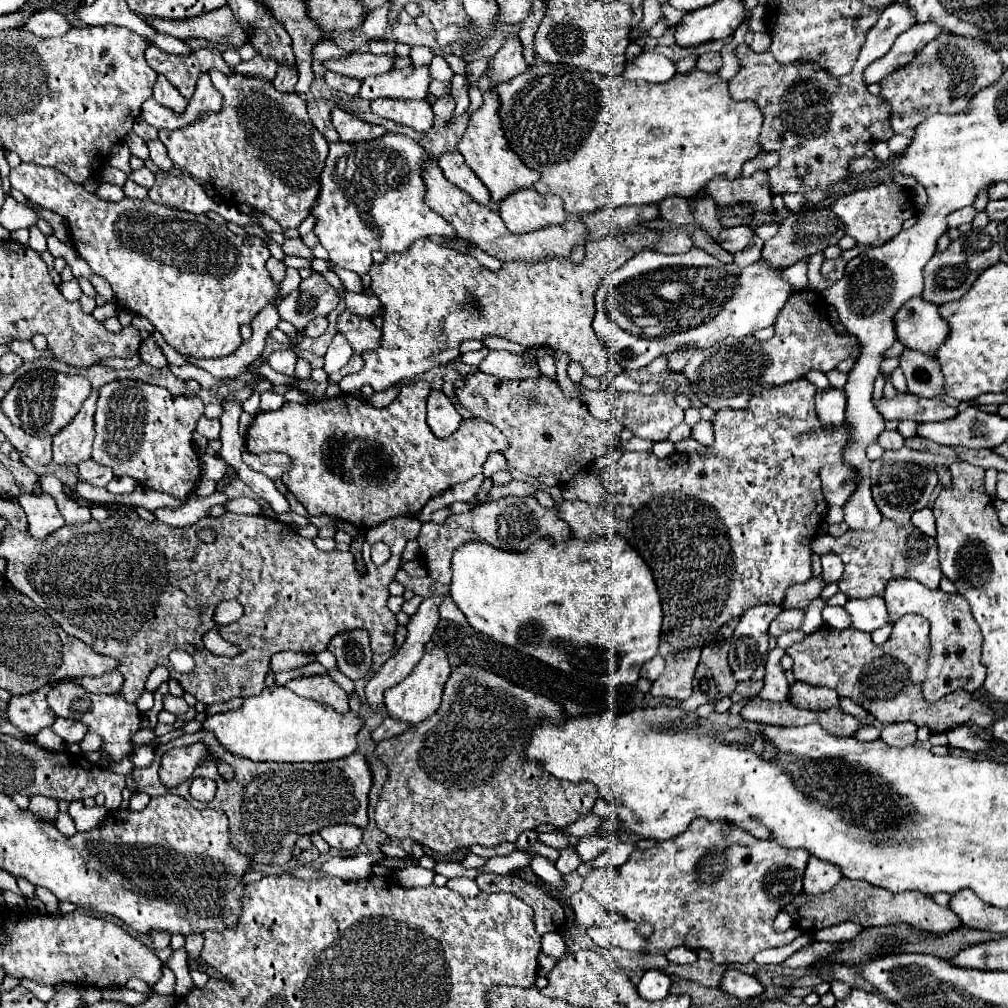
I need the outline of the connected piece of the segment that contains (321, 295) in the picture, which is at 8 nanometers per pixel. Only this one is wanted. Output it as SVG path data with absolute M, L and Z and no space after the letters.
M313 272L309 278L301 280L299 286L301 288L293 290L291 296L281 300L279 316L281 320L291 322L297 330L303 330L313 318L327 316L335 310L339 304L339 294L319 272Z

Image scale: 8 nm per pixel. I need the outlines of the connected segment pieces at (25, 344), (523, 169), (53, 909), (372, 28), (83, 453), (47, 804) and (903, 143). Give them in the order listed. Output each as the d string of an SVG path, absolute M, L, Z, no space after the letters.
M15 340L9 344L13 352L17 352L25 362L31 362L31 360L39 360L39 358L55 358L55 354L45 348L45 350L35 350L35 346L31 344L31 340Z
M483 92L483 106L469 118L469 126L467 132L463 134L461 142L459 142L459 152L463 154L467 166L479 176L479 180L489 188L491 192L491 200L493 202L503 202L505 196L523 190L523 188L533 188L533 184L539 180L539 172L527 168L519 156L515 156L515 152L511 152L511 148L507 148L507 140L503 140L503 130L499 128L499 102L495 100L495 96L487 96L487 92Z
M37 888L37 896L39 896L39 900L47 906L47 912L49 914L57 914L59 912L59 908L57 908L57 898L51 894L51 892L47 892L45 888Z
M387 2L387 4L381 6L381 8L377 8L377 10L375 10L373 14L369 14L367 20L363 22L363 32L369 34L371 40L381 40L381 38L385 38L389 6L391 6L391 2Z
M97 390L85 400L79 414L53 436L53 462L57 464L77 464L91 458L93 444L93 412L95 412Z
M33 796L31 798L31 804L29 804L29 810L35 816L39 816L39 820L43 820L47 824L55 824L57 814L59 814L57 802L51 800L51 798L43 798L43 796Z
M893 136L887 144L889 144L891 158L897 158L897 156L901 154L901 150L905 150L905 148L911 144L911 140L907 140L907 138L903 138L903 136Z

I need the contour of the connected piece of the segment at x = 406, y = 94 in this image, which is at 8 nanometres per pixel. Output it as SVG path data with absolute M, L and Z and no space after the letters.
M407 66L407 68L401 68L401 70L391 70L391 72L363 80L357 96L361 100L425 98L429 82L431 82L429 68Z

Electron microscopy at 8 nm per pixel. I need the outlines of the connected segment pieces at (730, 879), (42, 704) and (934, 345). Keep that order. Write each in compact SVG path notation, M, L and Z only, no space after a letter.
M695 820L691 824L691 828L687 828L687 832L667 840L667 844L657 844L649 850L639 850L635 848L635 852L631 854L631 858L619 866L619 868L597 868L597 870L591 870L587 876L585 876L585 882L583 882L583 892L587 892L589 896L593 896L601 906L605 906L607 910L613 910L621 916L625 916L627 920L633 920L633 922L647 922L653 926L653 934L647 938L647 944L643 948L645 954L667 954L671 948L677 948L677 946L687 946L691 950L709 950L711 952L711 960L715 964L747 964L753 960L753 956L765 948L773 948L773 946L785 946L789 942L793 942L795 938L803 936L803 930L789 930L789 932L775 932L773 928L773 920L775 916L781 912L781 908L785 908L795 896L799 896L801 892L801 882L803 882L803 872L805 872L805 866L807 866L807 860L809 860L809 852L807 850L789 850L789 848L779 848L779 844L775 844L775 840L755 840L753 836L747 836L747 832L739 832L739 828L727 828L727 824L711 824L709 820Z
M53 684L41 686L37 692L25 694L25 696L13 696L7 708L9 722L17 726L23 734L37 736L39 730L53 726L55 712L47 704L47 692Z
M915 296L903 304L893 316L897 340L913 350L921 350L935 356L939 344L945 342L949 334L949 324L939 316L937 306Z

